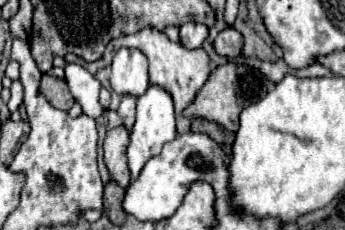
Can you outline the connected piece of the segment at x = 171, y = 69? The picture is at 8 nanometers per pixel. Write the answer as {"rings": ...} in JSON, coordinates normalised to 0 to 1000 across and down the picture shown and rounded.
{"rings":[[[412,122],[412,130],[394,139],[394,148],[371,148],[371,157],[348,157],[348,165],[319,174],[319,183],[307,191],[301,243],[296,243],[290,261],[278,261],[278,270],[249,270],[249,261],[238,261],[238,252],[220,243],[220,235],[197,235],[197,243],[186,243],[186,252],[191,252],[191,270],[238,278],[255,313],[272,322],[278,304],[313,287],[313,278],[325,270],[330,235],[336,235],[354,200],[388,200],[388,209],[400,209],[400,217],[412,217],[412,226],[423,235],[423,252],[429,252],[429,270],[435,270],[435,357],[441,357],[441,365],[458,365],[458,374],[470,374],[481,400],[493,400],[493,417],[504,426],[510,496],[522,496],[522,487],[557,443],[557,426],[568,417],[568,400],[586,383],[586,365],[597,357],[597,339],[603,339],[603,322],[609,322],[609,252],[603,252],[603,235],[591,226],[591,209],[545,217],[545,209],[533,209],[528,191],[499,183],[475,139],[464,139],[464,130],[452,130],[452,122]]]}

